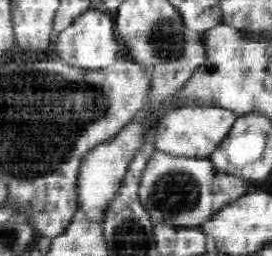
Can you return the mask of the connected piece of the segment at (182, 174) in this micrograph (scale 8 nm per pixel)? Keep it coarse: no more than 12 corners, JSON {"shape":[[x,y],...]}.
{"shape":[[156,150],[139,199],[151,222],[200,226],[246,193],[212,194],[208,158]]}

